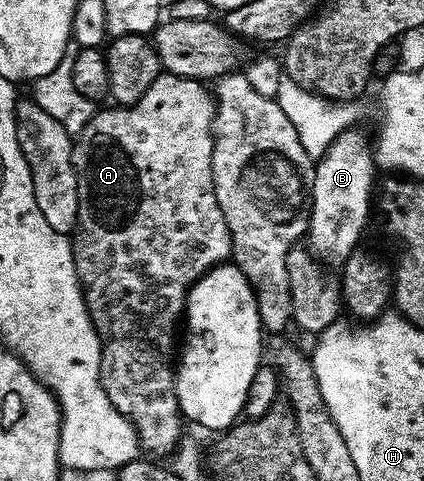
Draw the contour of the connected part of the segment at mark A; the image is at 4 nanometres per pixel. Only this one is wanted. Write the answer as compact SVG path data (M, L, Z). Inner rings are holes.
M162 74L151 82L147 94L139 98L139 102L128 106L108 106L94 111L84 130L76 137L73 149L73 169L77 172L77 189L79 190L79 214L77 227L71 236L75 270L81 280L81 288L85 293L85 309L89 312L91 322L101 339L101 385L111 398L111 406L119 410L133 424L137 431L137 442L145 448L150 457L168 457L176 453L182 443L181 424L183 417L181 407L177 401L175 390L175 356L173 352L173 331L179 328L185 314L185 301L189 299L189 290L209 271L218 264L226 263L233 250L233 239L229 233L227 222L223 218L223 210L213 192L213 146L215 143L215 121L217 118L217 101L214 93L209 92L200 80ZM113 300L113 312L101 312L105 304Z

